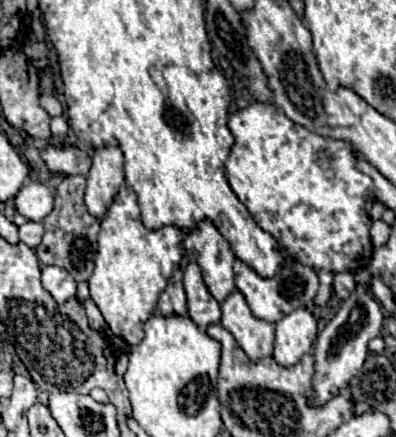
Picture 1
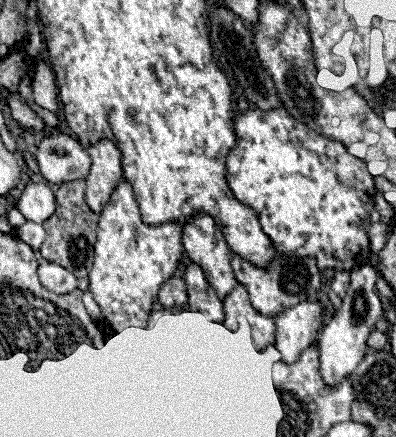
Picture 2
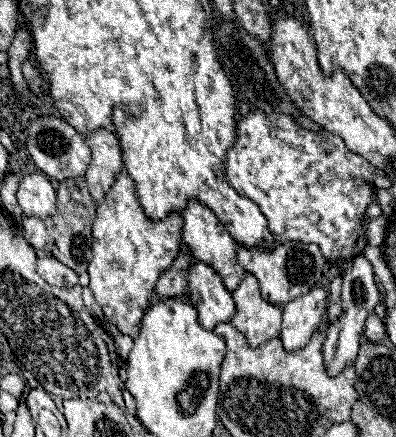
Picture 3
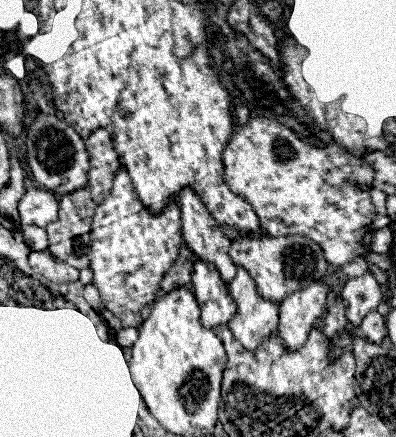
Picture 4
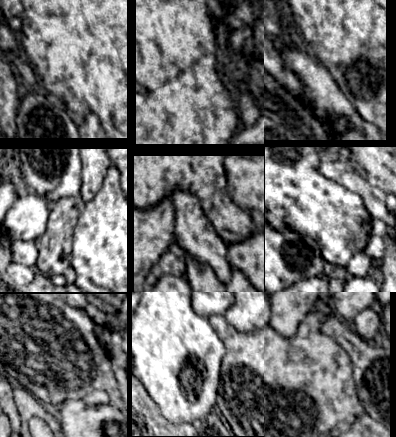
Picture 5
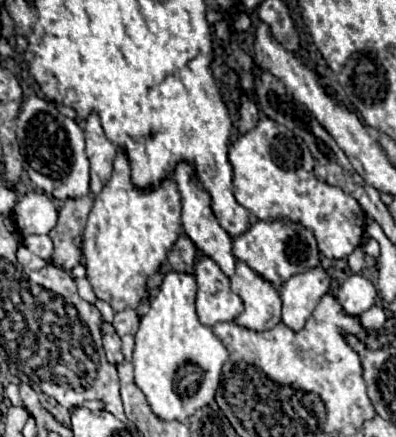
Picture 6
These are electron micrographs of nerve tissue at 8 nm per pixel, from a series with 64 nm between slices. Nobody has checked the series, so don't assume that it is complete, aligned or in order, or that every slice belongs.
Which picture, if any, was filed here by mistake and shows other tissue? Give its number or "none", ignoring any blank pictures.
none

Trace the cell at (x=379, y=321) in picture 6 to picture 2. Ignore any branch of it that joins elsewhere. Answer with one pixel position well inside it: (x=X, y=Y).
(x=378, y=341)

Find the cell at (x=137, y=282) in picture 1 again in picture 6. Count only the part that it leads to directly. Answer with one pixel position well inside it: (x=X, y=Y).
(x=130, y=232)

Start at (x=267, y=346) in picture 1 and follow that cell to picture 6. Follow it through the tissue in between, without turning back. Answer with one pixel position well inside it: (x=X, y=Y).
(x=263, y=303)

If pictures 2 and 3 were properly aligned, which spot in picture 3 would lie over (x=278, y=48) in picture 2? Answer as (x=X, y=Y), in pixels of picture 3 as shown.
(x=281, y=48)

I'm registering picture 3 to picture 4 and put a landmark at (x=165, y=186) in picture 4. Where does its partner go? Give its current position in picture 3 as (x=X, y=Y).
(x=167, y=187)

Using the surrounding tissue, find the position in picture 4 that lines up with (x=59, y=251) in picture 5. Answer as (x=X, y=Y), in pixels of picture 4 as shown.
(x=73, y=242)

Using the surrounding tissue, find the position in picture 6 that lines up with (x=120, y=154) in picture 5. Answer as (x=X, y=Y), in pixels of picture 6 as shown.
(x=127, y=146)

